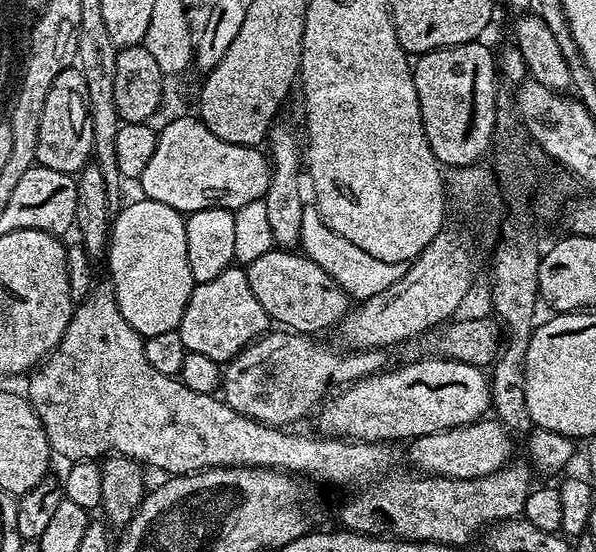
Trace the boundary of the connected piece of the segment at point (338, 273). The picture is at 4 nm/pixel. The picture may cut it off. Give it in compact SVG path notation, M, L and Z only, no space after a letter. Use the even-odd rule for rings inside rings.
M306 207L303 211L299 245L305 256L319 263L319 267L323 267L323 271L327 271L327 275L331 275L335 283L339 283L339 287L343 287L343 291L353 299L364 299L372 293L387 291L387 287L391 287L395 279L403 279L407 268L406 263L383 263L383 259L367 255L367 251L355 247L355 243L347 243L347 239L343 239L323 223L321 213L315 207Z

